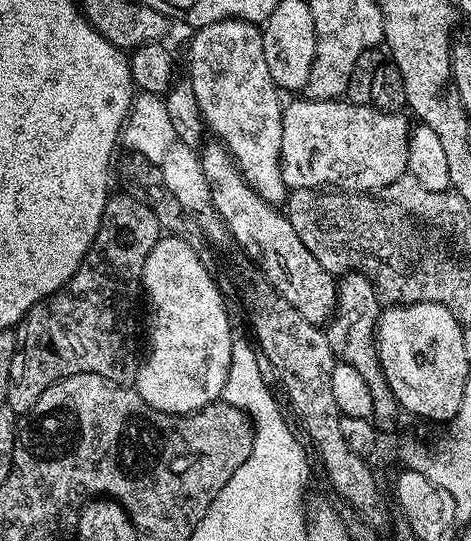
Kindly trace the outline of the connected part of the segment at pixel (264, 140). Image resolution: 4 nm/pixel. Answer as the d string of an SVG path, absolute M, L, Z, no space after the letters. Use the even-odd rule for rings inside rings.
M233 18L219 20L205 28L195 29L194 35L196 37L192 40L192 49L188 52L192 65L189 66L186 76L194 86L194 98L198 98L198 106L204 115L205 125L210 129L211 135L230 150L248 185L266 203L283 205L290 191L284 184L280 169L284 104L282 99L280 100L282 92L271 80L269 67L266 66L261 29L251 24L249 20Z

